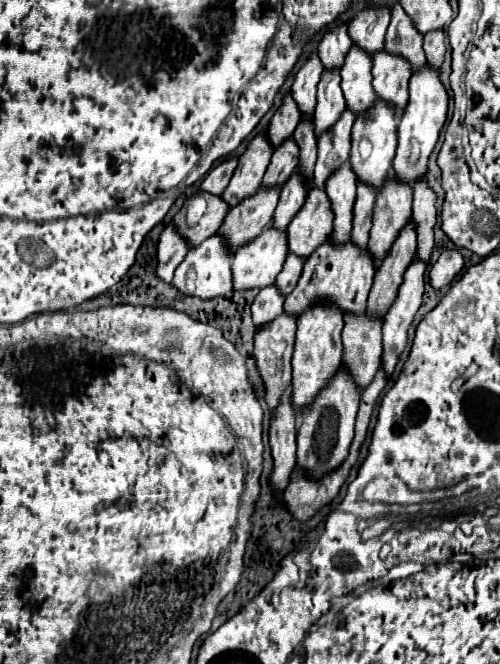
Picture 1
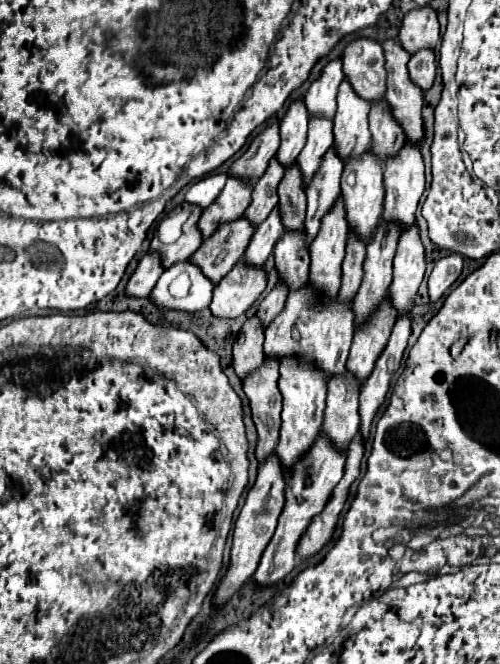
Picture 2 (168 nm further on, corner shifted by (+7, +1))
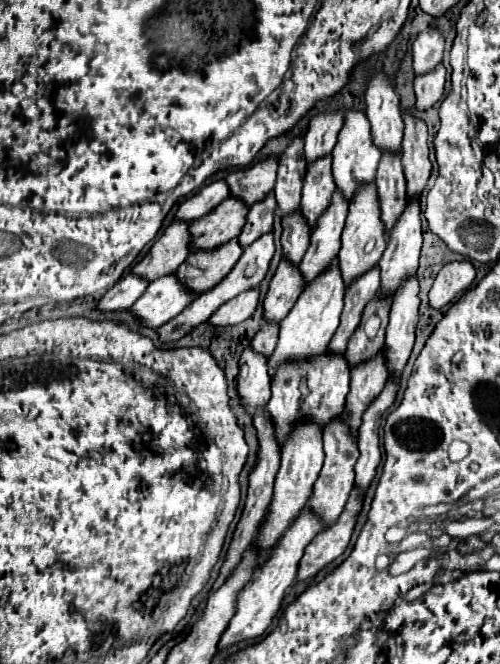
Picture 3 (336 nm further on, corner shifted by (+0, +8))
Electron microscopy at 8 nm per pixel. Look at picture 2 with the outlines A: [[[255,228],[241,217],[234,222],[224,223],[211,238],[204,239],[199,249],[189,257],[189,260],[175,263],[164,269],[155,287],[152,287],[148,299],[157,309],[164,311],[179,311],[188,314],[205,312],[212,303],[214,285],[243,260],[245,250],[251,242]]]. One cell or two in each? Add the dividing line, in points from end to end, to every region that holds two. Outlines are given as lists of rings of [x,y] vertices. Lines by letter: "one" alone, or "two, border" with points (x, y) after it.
A: two, border (187, 260), (194, 264), (214, 284)

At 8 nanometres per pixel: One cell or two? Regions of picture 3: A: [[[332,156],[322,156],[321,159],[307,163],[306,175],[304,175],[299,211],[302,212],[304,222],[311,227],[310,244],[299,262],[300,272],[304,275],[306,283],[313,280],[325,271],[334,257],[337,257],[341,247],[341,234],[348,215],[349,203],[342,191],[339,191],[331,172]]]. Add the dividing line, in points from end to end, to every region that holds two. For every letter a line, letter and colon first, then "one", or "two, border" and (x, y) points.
A: two, border (336, 186), (329, 199), (328, 206), (320, 214), (312, 230)

